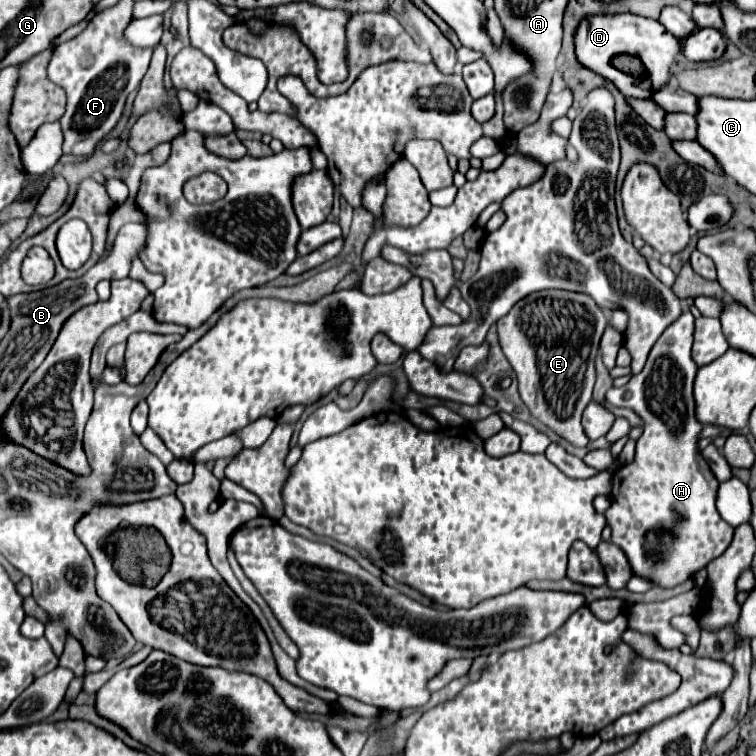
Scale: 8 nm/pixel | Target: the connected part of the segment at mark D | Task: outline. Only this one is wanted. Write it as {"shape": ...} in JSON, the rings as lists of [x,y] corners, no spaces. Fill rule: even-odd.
{"shape":[[[616,13],[616,15],[592,15],[584,17],[574,33],[576,45],[576,59],[586,69],[602,75],[604,79],[612,81],[618,91],[626,97],[636,99],[650,99],[654,87],[662,87],[670,79],[670,67],[674,63],[676,53],[680,53],[680,39],[668,33],[658,21],[632,15],[632,13]],[[616,53],[628,53],[642,61],[644,73],[642,75],[626,75],[610,65],[610,57]]]}

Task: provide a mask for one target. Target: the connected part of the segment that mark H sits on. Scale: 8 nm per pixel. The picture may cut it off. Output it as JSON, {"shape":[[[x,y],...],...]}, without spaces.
{"shape":[[[686,309],[686,311],[680,315],[680,319],[674,321],[674,323],[662,333],[662,337],[656,341],[656,345],[652,347],[652,351],[650,351],[650,355],[648,355],[648,361],[646,361],[644,369],[642,369],[638,375],[632,375],[630,381],[628,381],[624,387],[618,387],[618,389],[612,387],[612,389],[606,391],[606,401],[608,401],[608,403],[612,403],[612,405],[616,405],[616,407],[630,407],[634,413],[638,413],[638,415],[642,417],[642,421],[644,421],[646,425],[644,425],[642,437],[640,437],[638,443],[636,443],[636,457],[634,457],[634,461],[632,461],[630,465],[620,467],[620,469],[614,473],[612,493],[610,493],[612,505],[606,509],[604,517],[606,517],[608,527],[612,529],[612,543],[618,545],[618,547],[624,551],[624,555],[628,557],[628,563],[630,563],[630,567],[632,567],[632,573],[638,575],[638,577],[642,577],[642,579],[652,581],[656,587],[662,587],[662,589],[676,587],[676,585],[684,583],[686,579],[690,579],[696,571],[704,569],[712,559],[720,557],[720,555],[726,551],[726,547],[730,545],[732,535],[734,535],[734,527],[728,525],[728,523],[718,515],[718,511],[716,511],[716,505],[714,505],[714,503],[716,503],[718,481],[716,481],[716,477],[712,475],[708,463],[704,461],[704,457],[700,455],[700,451],[698,451],[698,447],[696,447],[696,443],[698,443],[698,433],[700,433],[702,425],[696,421],[696,415],[694,415],[694,397],[692,397],[692,383],[694,383],[694,377],[696,377],[696,371],[698,371],[696,363],[692,363],[692,357],[690,357],[692,333],[694,333],[694,317],[692,317],[692,313]]]}

